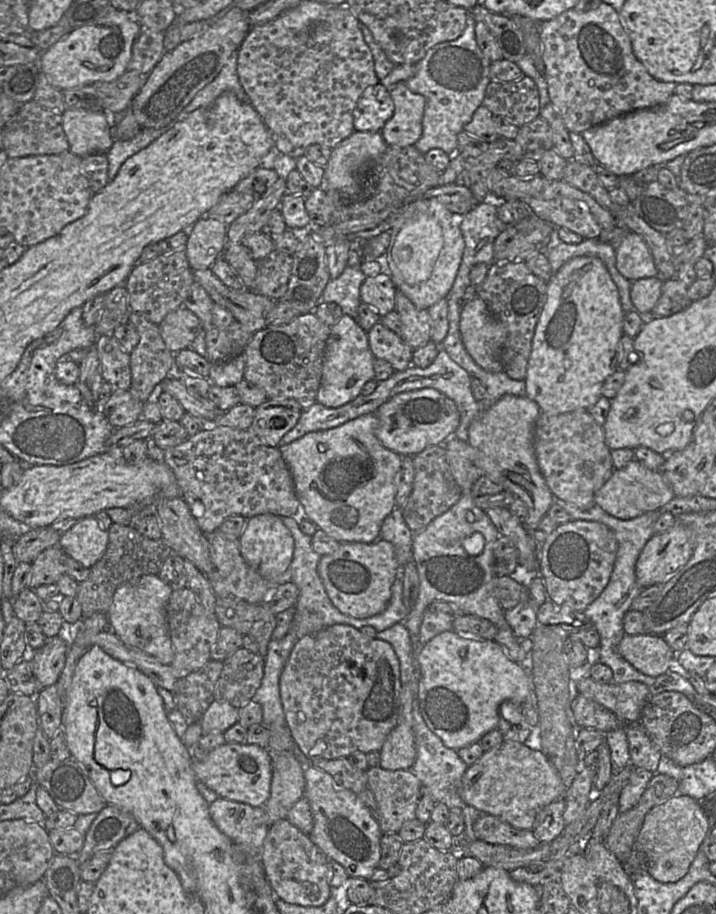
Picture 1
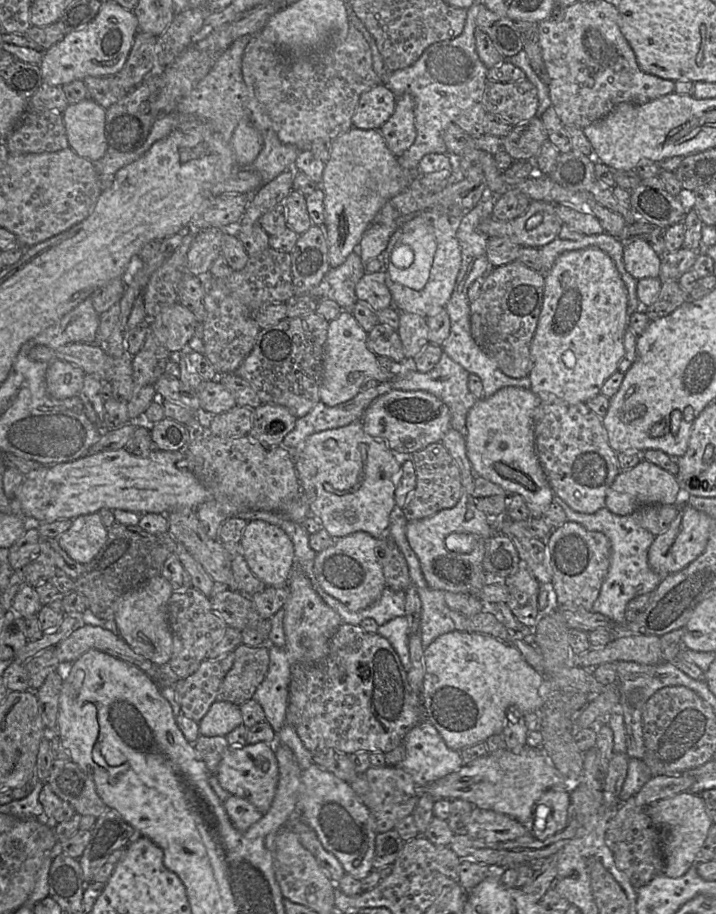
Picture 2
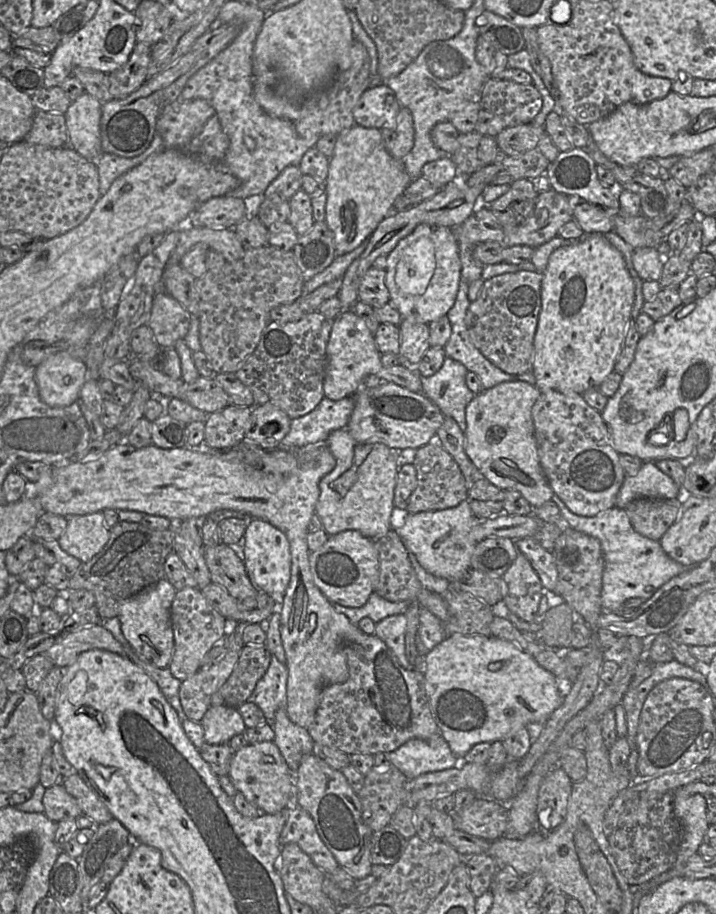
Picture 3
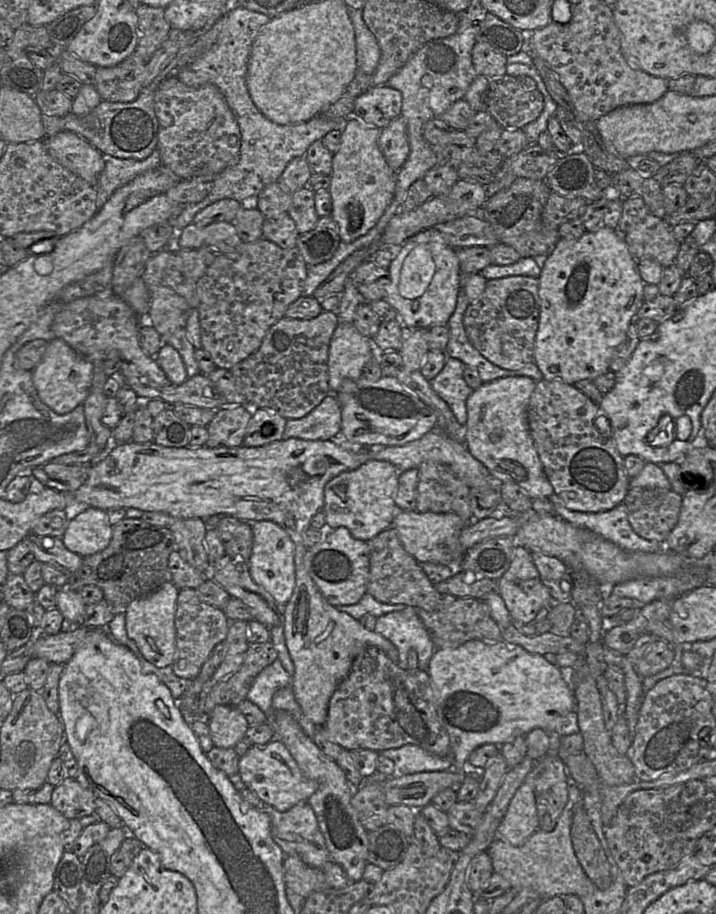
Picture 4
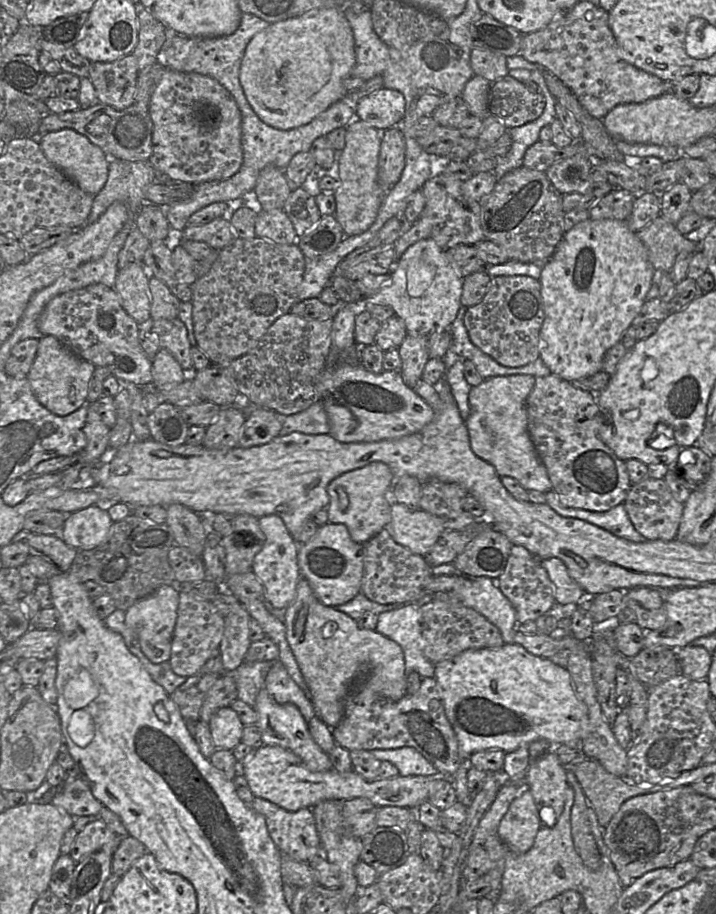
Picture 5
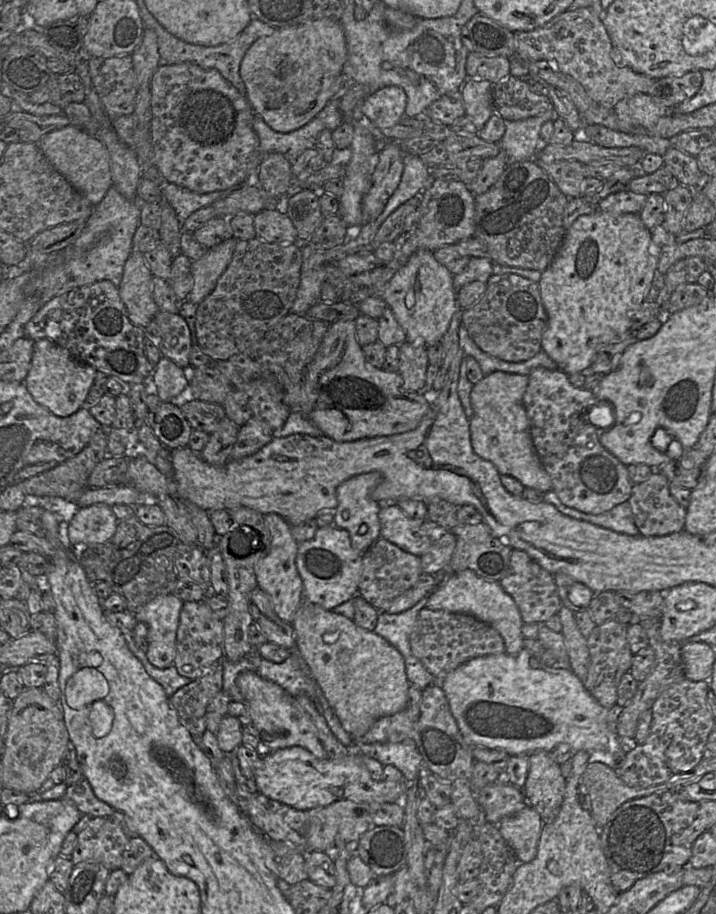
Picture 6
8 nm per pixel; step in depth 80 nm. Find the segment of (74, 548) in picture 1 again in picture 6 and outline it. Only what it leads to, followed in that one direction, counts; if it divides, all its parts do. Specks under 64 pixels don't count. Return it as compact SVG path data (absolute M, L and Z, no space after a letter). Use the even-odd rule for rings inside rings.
M93 504L80 508L68 524L68 538L72 545L107 542L114 534L119 520L107 504Z

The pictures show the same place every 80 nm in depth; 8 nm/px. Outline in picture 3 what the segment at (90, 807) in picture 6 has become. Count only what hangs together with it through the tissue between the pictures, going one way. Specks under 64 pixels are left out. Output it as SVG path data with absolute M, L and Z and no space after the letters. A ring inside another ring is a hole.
M60 782L45 790L43 805L45 815L56 823L66 819L77 819L82 815L76 800L67 793Z

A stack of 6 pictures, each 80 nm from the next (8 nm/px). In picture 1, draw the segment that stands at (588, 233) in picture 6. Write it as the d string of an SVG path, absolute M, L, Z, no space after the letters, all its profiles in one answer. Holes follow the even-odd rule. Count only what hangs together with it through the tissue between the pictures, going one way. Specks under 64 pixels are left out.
M578 256L563 264L547 282L546 301L535 328L524 379L526 396L535 401L542 412L552 415L595 405L603 395L602 388L607 378L619 370L624 315L618 288L600 258Z

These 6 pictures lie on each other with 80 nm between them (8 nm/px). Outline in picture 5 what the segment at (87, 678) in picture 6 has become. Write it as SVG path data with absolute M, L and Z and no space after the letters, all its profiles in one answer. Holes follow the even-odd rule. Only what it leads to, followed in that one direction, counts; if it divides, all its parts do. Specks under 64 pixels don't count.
M86 669L80 670L69 679L64 688L65 701L73 711L85 708L98 695L99 689Z

